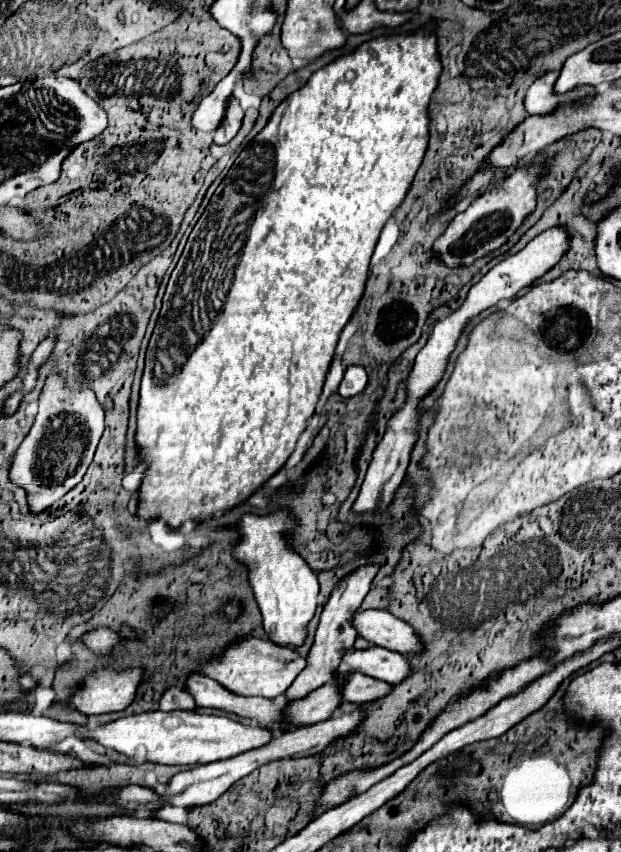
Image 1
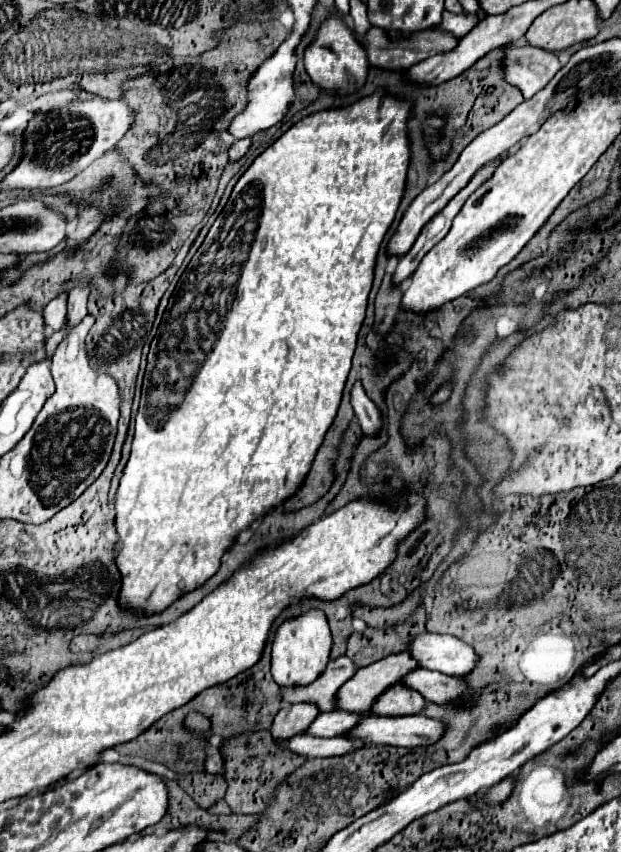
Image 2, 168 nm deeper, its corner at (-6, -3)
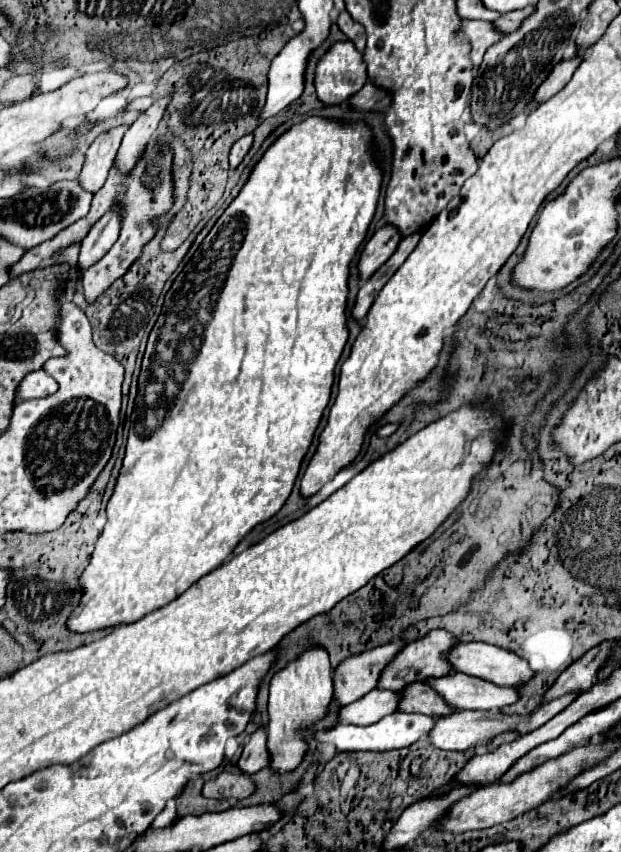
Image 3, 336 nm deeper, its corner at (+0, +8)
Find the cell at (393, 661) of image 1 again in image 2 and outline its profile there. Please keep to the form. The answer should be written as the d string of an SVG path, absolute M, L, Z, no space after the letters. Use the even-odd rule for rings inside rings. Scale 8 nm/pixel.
M422 667L406 673L402 677L402 683L418 691L426 701L434 703L446 703L458 699L464 693L464 683L458 677L450 677L438 671L428 671Z

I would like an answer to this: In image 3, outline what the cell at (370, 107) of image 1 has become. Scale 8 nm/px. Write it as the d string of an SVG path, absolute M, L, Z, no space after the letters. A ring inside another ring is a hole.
M310 116L306 118L302 124L296 124L292 126L284 136L280 136L268 150L266 154L262 156L262 160L254 166L246 186L242 188L242 192L238 194L238 198L226 208L226 212L220 216L220 220L214 224L214 228L210 230L210 234L204 238L200 250L194 254L194 258L188 262L188 266L184 266L184 270L178 274L178 278L174 280L172 288L168 290L166 294L166 304L162 308L162 314L156 322L156 326L152 328L150 332L150 338L148 338L148 346L146 346L146 354L144 354L144 360L142 360L142 392L138 392L142 404L138 404L138 410L134 412L136 418L132 420L132 426L130 426L130 434L128 434L128 444L126 444L126 456L124 456L124 464L122 464L122 470L120 470L120 476L118 476L118 482L116 482L116 488L114 488L114 494L108 502L108 508L106 508L106 514L108 514L108 522L104 526L104 532L100 534L98 542L96 542L96 548L94 548L94 554L88 562L88 566L84 568L82 576L80 576L80 590L82 590L82 596L80 596L80 602L78 606L74 608L74 612L68 616L68 630L72 632L80 632L80 634L86 634L86 632L94 632L94 630L104 630L104 628L112 628L112 626L120 626L120 624L132 624L132 622L138 622L142 616L154 612L156 608L162 608L164 604L172 602L174 598L178 598L184 590L188 590L194 582L198 582L202 576L206 576L208 572L216 570L218 566L224 564L224 560L234 552L234 548L240 544L240 540L258 524L270 520L286 502L286 498L290 496L292 492L292 486L294 486L294 480L298 476L298 470L300 470L300 464L302 464L302 458L304 454L308 452L310 448L310 442L312 442L312 436L320 424L320 418L322 418L322 412L324 408L328 406L328 400L330 400L330 390L332 390L332 384L334 384L334 368L342 356L342 350L344 350L344 344L348 340L348 328L346 328L346 316L344 316L344 308L346 308L346 296L348 296L348 272L350 272L350 262L358 250L358 246L362 244L364 236L366 236L366 230L368 230L368 224L376 212L376 204L378 204L378 196L380 196L380 184L382 184L382 170L378 168L378 164L372 160L372 154L370 154L370 130L364 126L364 124L354 124L354 126L340 126L338 122L330 122L330 120L324 120L324 118L318 118L318 116Z

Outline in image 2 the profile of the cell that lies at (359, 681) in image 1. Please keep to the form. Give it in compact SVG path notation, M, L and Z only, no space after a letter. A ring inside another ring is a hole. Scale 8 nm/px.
M394 683L392 687L386 689L386 693L374 699L372 711L376 715L414 715L422 713L424 705L426 701L418 691L402 683Z

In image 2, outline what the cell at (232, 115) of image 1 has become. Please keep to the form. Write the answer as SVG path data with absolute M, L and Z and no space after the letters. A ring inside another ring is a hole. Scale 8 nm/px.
M238 139L238 141L234 141L234 145L228 149L230 159L232 159L232 161L240 159L240 157L246 153L248 147L250 147L250 139Z

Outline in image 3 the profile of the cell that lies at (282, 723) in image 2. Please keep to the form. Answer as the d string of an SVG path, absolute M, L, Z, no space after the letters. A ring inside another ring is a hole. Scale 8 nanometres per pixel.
M260 728L252 734L250 742L244 746L242 756L236 764L242 774L256 774L268 766L268 748L266 748L266 730Z

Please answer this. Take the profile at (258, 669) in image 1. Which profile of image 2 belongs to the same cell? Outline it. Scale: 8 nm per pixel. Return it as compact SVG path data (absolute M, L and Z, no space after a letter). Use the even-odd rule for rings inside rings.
M328 663L326 669L308 685L294 687L280 687L280 697L284 703L300 703L300 701L314 701L320 711L334 709L334 693L338 687L348 681L356 673L354 663Z

